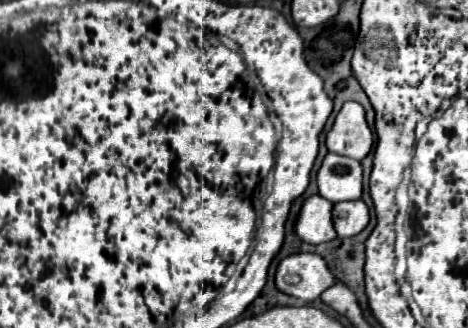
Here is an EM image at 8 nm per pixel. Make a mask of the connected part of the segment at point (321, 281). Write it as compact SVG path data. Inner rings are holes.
M290 254L276 268L276 288L304 302L316 300L332 284L334 276L318 254Z

